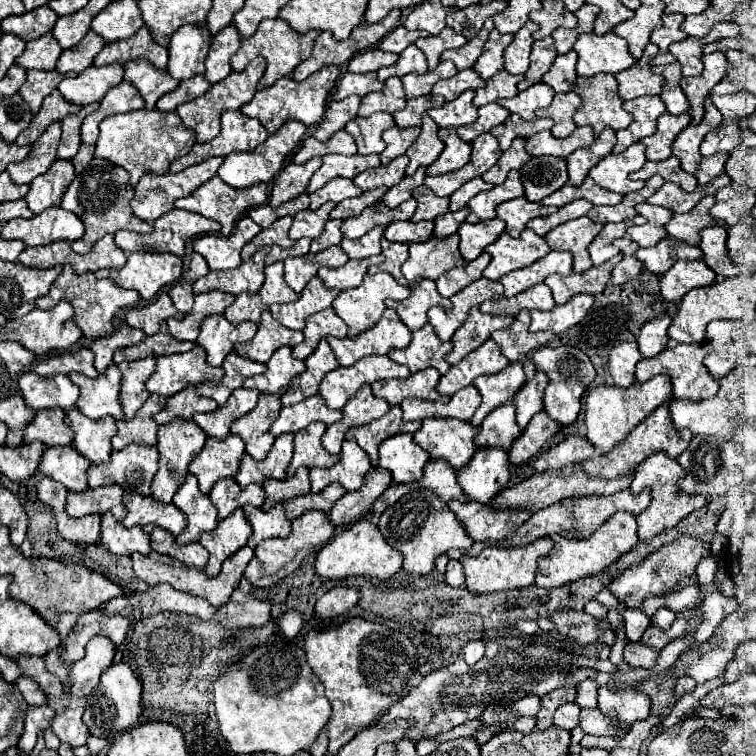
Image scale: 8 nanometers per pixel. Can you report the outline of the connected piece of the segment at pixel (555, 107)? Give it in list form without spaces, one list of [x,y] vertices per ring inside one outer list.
[[[565,92],[565,94],[555,94],[553,102],[547,108],[537,110],[537,118],[553,118],[555,126],[551,128],[555,138],[567,138],[575,132],[575,122],[573,122],[573,114],[577,112],[577,108],[581,108],[583,100],[575,94],[575,92]]]

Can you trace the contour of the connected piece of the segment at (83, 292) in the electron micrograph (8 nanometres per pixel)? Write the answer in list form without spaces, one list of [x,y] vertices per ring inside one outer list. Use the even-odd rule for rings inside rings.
[[[65,266],[61,278],[51,286],[49,294],[37,298],[37,308],[49,310],[55,304],[59,304],[61,300],[69,302],[75,308],[73,322],[81,328],[85,338],[103,338],[103,336],[117,330],[117,326],[121,322],[121,314],[139,302],[139,294],[133,290],[117,288],[117,284],[113,284],[111,280],[97,280],[95,274],[91,274],[91,272],[77,276],[71,270],[71,266]]]

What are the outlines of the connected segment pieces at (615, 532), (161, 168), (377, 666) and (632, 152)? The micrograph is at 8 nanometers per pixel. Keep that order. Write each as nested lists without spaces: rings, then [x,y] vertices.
[[[617,512],[589,538],[567,540],[561,536],[553,536],[553,542],[555,542],[555,548],[539,562],[539,570],[537,570],[539,588],[557,588],[557,586],[565,586],[567,582],[575,582],[575,580],[603,572],[607,566],[617,562],[623,554],[627,554],[639,542],[637,522],[633,514]]]
[[[135,110],[135,112],[125,112],[125,114],[115,114],[109,116],[101,122],[101,134],[97,140],[97,150],[95,156],[109,160],[129,172],[129,184],[135,186],[145,174],[167,174],[169,164],[185,156],[195,144],[195,134],[193,130],[185,128],[181,124],[181,118],[175,112],[161,114],[159,110]]]
[[[351,618],[325,632],[309,632],[305,636],[305,656],[313,674],[323,682],[333,708],[325,726],[331,754],[355,738],[361,730],[377,724],[385,710],[389,710],[393,702],[403,698],[423,678],[419,674],[417,650],[409,636],[363,618]]]
[[[641,142],[631,144],[625,152],[621,154],[609,154],[603,158],[591,172],[589,176],[605,190],[617,192],[617,194],[629,194],[635,190],[641,190],[645,182],[641,180],[631,180],[629,174],[645,166],[645,146]]]

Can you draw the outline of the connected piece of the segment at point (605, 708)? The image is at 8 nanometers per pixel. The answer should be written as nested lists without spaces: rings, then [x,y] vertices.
[[[609,684],[599,688],[599,704],[597,708],[611,720],[617,720],[621,726],[631,726],[635,720],[647,720],[651,714],[651,702],[649,696],[627,688],[621,692],[615,692]]]

